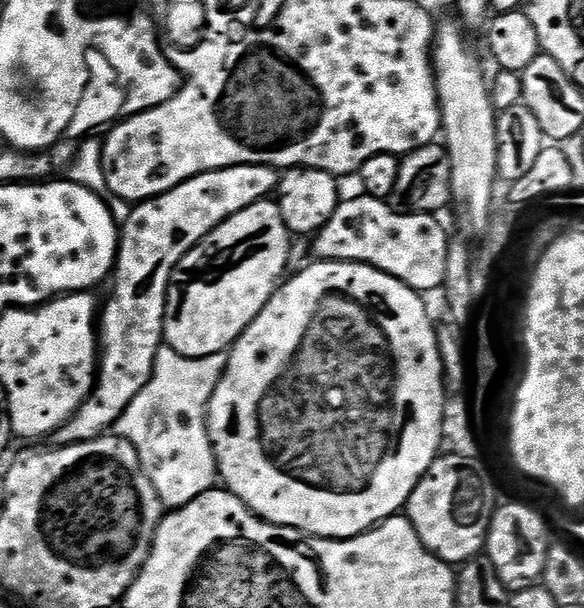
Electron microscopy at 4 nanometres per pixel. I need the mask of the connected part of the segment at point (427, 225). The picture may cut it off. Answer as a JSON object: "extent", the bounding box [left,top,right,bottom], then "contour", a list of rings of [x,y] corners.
{"extent":[310,194,450,294],"contour":[[[359,194],[353,200],[341,199],[340,205],[328,219],[320,231],[315,233],[310,244],[310,252],[317,261],[347,260],[349,264],[368,264],[372,268],[382,270],[394,278],[398,278],[415,292],[429,294],[435,290],[443,289],[446,278],[446,258],[450,237],[448,232],[439,224],[435,215],[427,212],[397,212],[391,203],[375,200],[373,196]]]}

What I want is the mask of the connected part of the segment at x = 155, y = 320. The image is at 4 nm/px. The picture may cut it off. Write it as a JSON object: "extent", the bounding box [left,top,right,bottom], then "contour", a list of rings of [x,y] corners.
{"extent":[50,164,281,445],"contour":[[[239,164],[229,168],[219,168],[213,172],[203,172],[170,190],[161,196],[139,201],[133,207],[130,218],[122,221],[120,228],[120,251],[116,253],[116,267],[112,284],[112,297],[108,305],[103,305],[102,315],[98,320],[98,375],[96,386],[86,398],[83,406],[72,415],[72,418],[57,431],[50,440],[53,445],[81,444],[90,442],[105,435],[115,425],[116,419],[124,413],[126,406],[134,402],[134,398],[150,382],[154,362],[164,338],[164,315],[168,301],[170,278],[178,266],[178,262],[206,234],[214,231],[226,218],[238,214],[238,210],[246,210],[259,200],[267,200],[280,187],[281,173],[269,164]]]}

